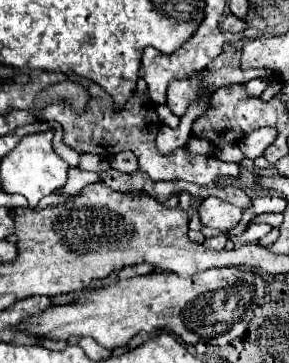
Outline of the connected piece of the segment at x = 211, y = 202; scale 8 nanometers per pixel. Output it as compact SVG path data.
M207 197L203 199L201 207L199 207L199 217L201 223L213 229L221 229L221 231L229 231L233 229L239 221L241 221L243 211L235 205L231 205L229 201L223 201L219 197Z

